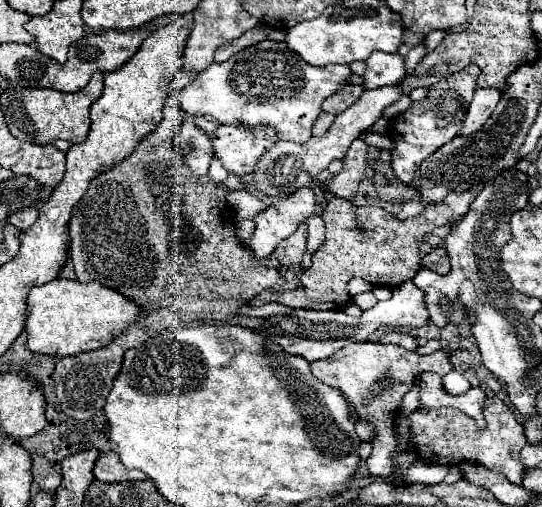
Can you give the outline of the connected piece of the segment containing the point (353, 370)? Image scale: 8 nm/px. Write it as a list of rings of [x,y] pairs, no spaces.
[[[360,343],[360,345],[348,345],[340,349],[336,355],[314,361],[312,363],[312,373],[318,377],[322,383],[336,387],[344,393],[350,409],[358,415],[358,419],[368,419],[372,421],[376,433],[372,437],[372,455],[368,457],[366,465],[368,471],[376,477],[398,477],[400,467],[396,465],[392,453],[398,449],[396,437],[394,437],[394,423],[396,413],[400,409],[402,397],[414,387],[414,377],[424,373],[424,371],[434,371],[438,375],[446,375],[452,371],[452,363],[448,359],[446,351],[436,351],[430,355],[418,355],[416,351],[406,351],[400,345],[380,345],[380,343]]]

